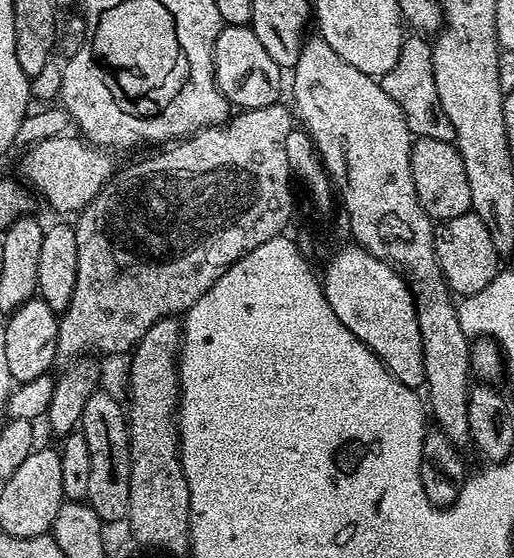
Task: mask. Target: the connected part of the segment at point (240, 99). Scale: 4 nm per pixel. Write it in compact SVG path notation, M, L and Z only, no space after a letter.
M223 25L214 45L214 81L222 89L222 94L232 104L242 110L255 110L275 105L282 94L283 67L268 56L264 44L256 40L256 32L249 26Z

